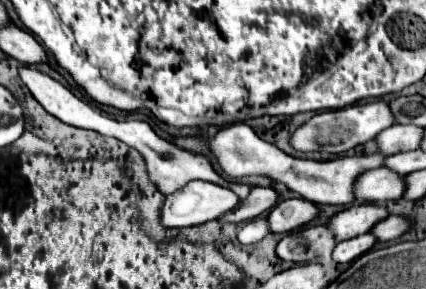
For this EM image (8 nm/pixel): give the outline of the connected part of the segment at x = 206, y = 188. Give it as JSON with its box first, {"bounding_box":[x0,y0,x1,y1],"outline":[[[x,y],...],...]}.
{"bounding_box":[160,180,238,228],"outline":[[[192,180],[174,194],[166,194],[160,208],[160,226],[164,228],[184,228],[216,220],[222,212],[232,210],[238,198],[228,188],[218,184]]]}

